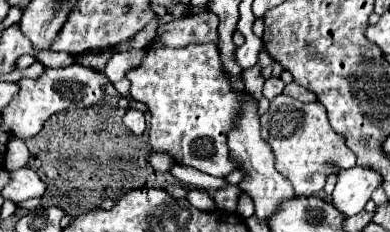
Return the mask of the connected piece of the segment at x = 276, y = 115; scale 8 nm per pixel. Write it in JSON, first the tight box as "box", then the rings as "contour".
{"box":[261,95,355,195],"contour":[[[277,95],[269,109],[261,115],[263,139],[271,145],[277,161],[277,171],[285,175],[295,189],[295,195],[313,195],[323,189],[325,179],[331,173],[339,173],[343,169],[351,169],[355,165],[353,151],[337,137],[333,127],[329,125],[325,107],[315,103],[303,103],[291,99],[287,95]]]}

